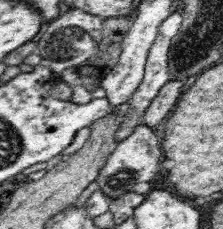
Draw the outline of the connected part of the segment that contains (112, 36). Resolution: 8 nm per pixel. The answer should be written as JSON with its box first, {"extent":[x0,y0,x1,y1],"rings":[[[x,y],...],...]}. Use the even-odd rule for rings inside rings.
{"extent":[79,16,132,78],"rings":[[[125,16],[104,19],[101,31],[102,39],[98,44],[97,51],[90,59],[86,59],[80,64],[79,74],[103,78],[118,61],[122,40],[128,33],[132,22]]]}

